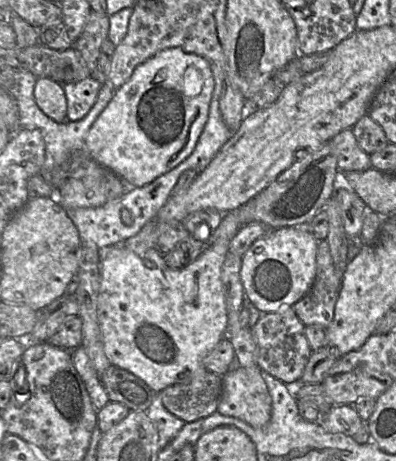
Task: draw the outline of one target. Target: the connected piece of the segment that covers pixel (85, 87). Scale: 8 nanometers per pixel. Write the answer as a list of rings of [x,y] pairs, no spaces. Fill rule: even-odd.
[[[88,77],[84,80],[63,84],[67,99],[68,120],[80,120],[89,112],[98,97],[104,79]]]

